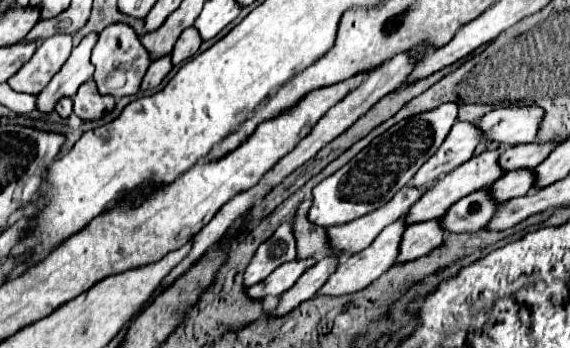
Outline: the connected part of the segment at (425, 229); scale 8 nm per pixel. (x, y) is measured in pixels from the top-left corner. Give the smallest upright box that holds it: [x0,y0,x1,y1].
[397,218,447,262]

